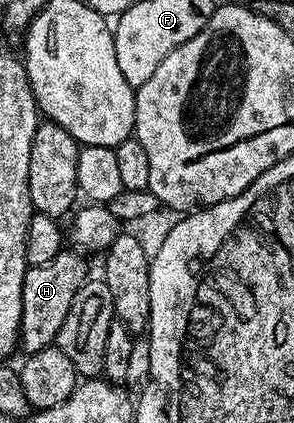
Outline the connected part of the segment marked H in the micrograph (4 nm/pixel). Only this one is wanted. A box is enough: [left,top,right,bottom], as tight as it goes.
[20,252,87,355]

